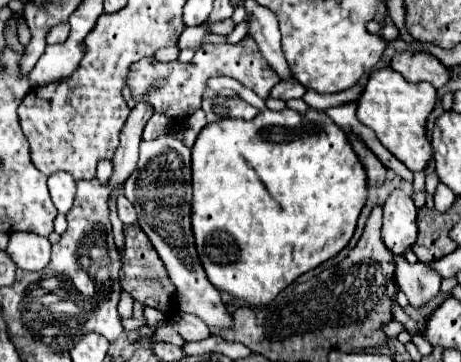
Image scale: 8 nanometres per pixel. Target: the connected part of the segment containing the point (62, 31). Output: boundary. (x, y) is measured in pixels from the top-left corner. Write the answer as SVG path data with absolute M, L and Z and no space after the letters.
M59 23L55 25L55 29L49 31L47 43L65 43L67 35L69 35L69 23Z

